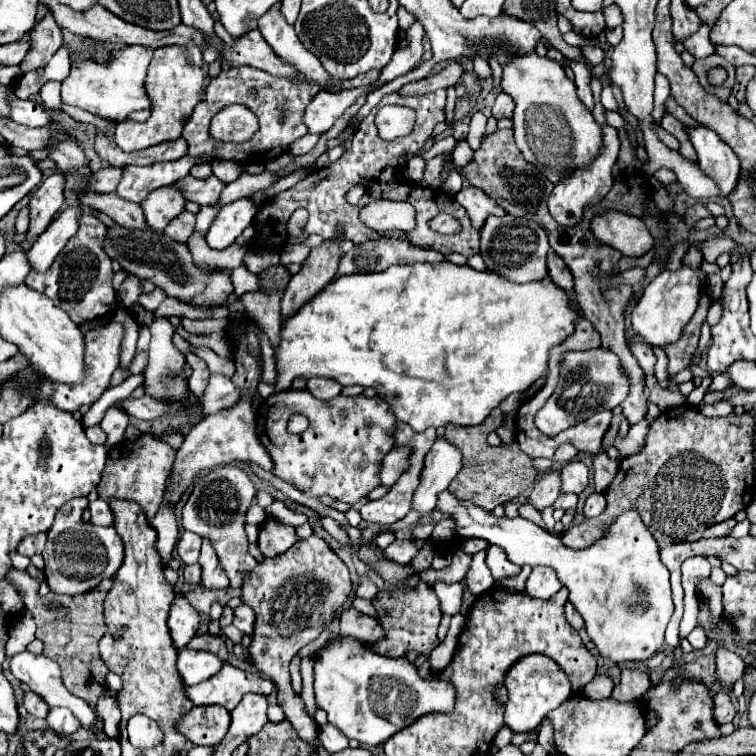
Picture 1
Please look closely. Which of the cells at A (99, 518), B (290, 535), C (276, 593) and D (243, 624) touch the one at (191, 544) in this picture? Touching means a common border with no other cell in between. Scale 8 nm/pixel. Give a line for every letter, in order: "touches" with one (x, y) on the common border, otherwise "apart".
A: apart
B: apart
C: apart
D: apart

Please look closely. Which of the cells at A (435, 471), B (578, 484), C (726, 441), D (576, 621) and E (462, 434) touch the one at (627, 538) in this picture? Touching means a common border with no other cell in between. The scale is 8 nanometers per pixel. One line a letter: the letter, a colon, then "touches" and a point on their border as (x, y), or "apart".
A: touches (438, 497)
B: apart
C: touches (611, 525)
D: touches (577, 611)
E: touches (467, 500)

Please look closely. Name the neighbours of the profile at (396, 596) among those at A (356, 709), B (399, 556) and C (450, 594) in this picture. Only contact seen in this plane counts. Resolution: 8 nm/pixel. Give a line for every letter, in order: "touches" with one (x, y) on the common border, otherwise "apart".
A: touches (382, 654)
B: apart
C: touches (437, 597)

